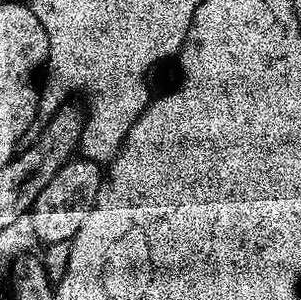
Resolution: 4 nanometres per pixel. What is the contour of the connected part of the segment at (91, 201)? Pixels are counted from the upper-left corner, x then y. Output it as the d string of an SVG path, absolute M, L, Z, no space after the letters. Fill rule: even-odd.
M82 157L72 158L66 163L49 185L41 189L37 201L30 209L33 233L40 244L70 243L71 238L81 229L83 214L95 204L95 195L101 186L101 167L98 162Z

